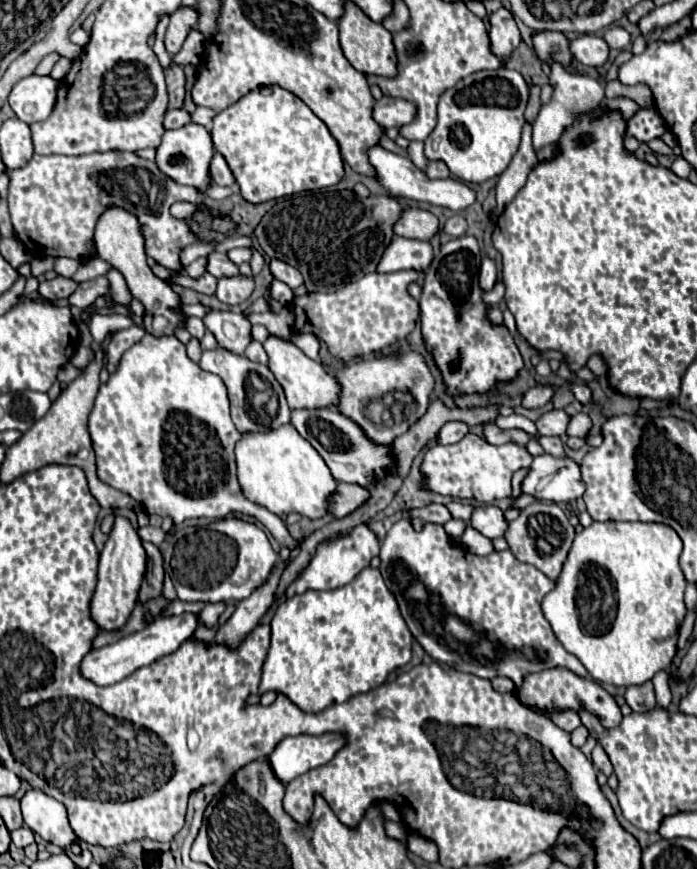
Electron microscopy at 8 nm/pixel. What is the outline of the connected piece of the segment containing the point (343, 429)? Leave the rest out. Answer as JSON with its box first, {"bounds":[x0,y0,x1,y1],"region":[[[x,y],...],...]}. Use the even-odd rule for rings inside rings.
{"bounds":[291,408,393,486],"region":[[[333,408],[291,410],[291,424],[321,454],[321,458],[325,460],[337,482],[371,486],[371,482],[379,478],[383,470],[389,468],[393,462],[389,446],[377,446],[371,440],[367,440],[363,430],[353,420],[349,420],[347,416],[339,414]]]}

